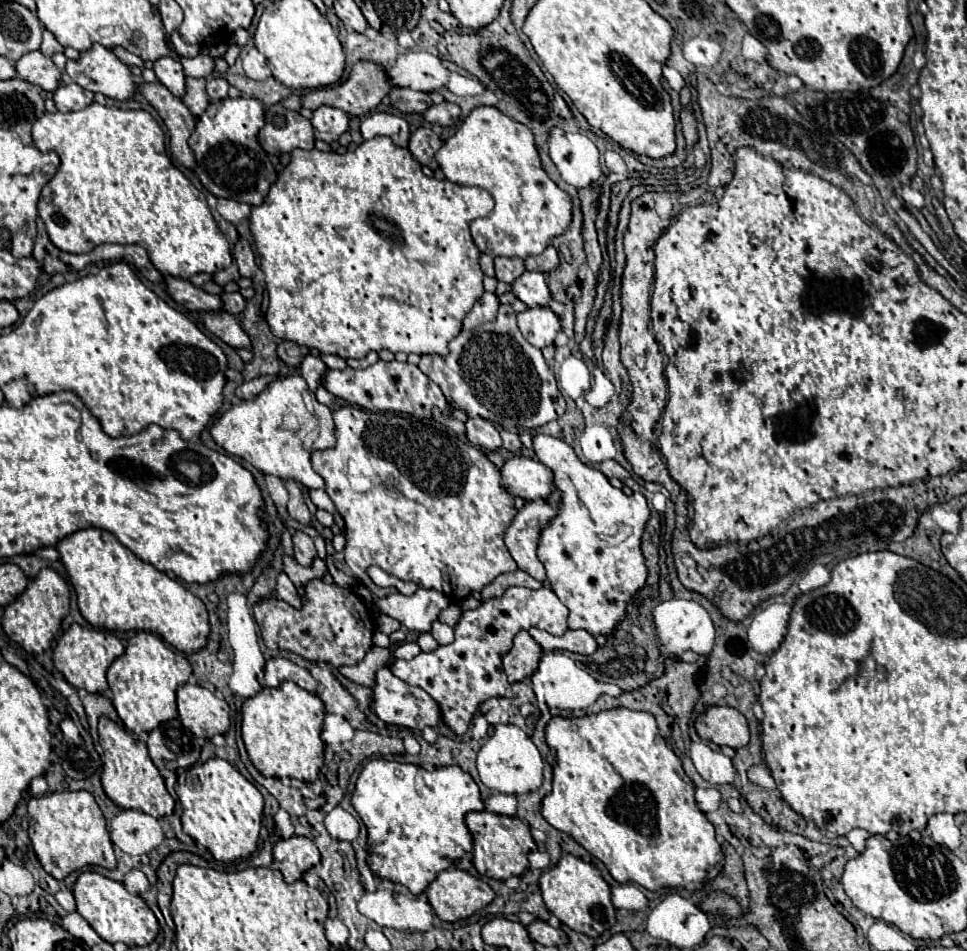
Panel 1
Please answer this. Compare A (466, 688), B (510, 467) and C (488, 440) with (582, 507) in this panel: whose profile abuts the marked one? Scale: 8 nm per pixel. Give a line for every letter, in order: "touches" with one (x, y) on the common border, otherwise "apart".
A: touches (563, 604)
B: touches (547, 468)
C: apart

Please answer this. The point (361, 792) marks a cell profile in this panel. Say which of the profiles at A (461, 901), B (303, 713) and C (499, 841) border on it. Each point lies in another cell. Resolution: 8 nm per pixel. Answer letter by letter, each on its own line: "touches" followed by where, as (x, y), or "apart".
A: touches (437, 875)
B: apart
C: touches (469, 829)

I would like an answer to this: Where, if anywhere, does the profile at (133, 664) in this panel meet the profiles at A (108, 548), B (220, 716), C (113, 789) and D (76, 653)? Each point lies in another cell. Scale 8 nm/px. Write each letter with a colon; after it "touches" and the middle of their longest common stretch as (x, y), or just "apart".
A: touches (160, 638)
B: touches (176, 696)
C: touches (127, 731)
D: touches (109, 667)

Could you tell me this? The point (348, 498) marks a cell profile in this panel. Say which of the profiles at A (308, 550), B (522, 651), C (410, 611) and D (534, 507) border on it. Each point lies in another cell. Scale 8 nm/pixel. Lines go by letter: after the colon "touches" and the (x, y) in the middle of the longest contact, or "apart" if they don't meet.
A: apart
B: apart
C: touches (437, 590)
D: touches (505, 543)

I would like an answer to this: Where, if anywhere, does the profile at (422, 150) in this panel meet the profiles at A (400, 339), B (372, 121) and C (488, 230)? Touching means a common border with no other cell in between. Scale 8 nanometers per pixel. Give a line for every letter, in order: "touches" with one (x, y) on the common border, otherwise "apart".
A: touches (413, 157)
B: touches (408, 137)
C: touches (435, 153)

